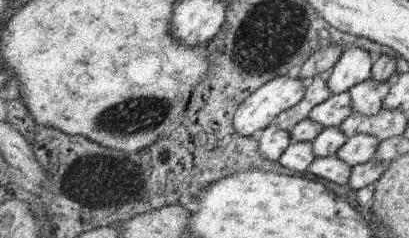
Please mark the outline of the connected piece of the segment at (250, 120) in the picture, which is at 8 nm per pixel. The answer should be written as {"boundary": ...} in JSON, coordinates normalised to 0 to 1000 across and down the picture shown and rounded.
{"boundary":[[[731,319],[670,324],[582,445],[567,508],[572,550],[592,576],[606,576],[636,542],[650,542],[689,466],[743,416],[753,353],[733,340]]]}

